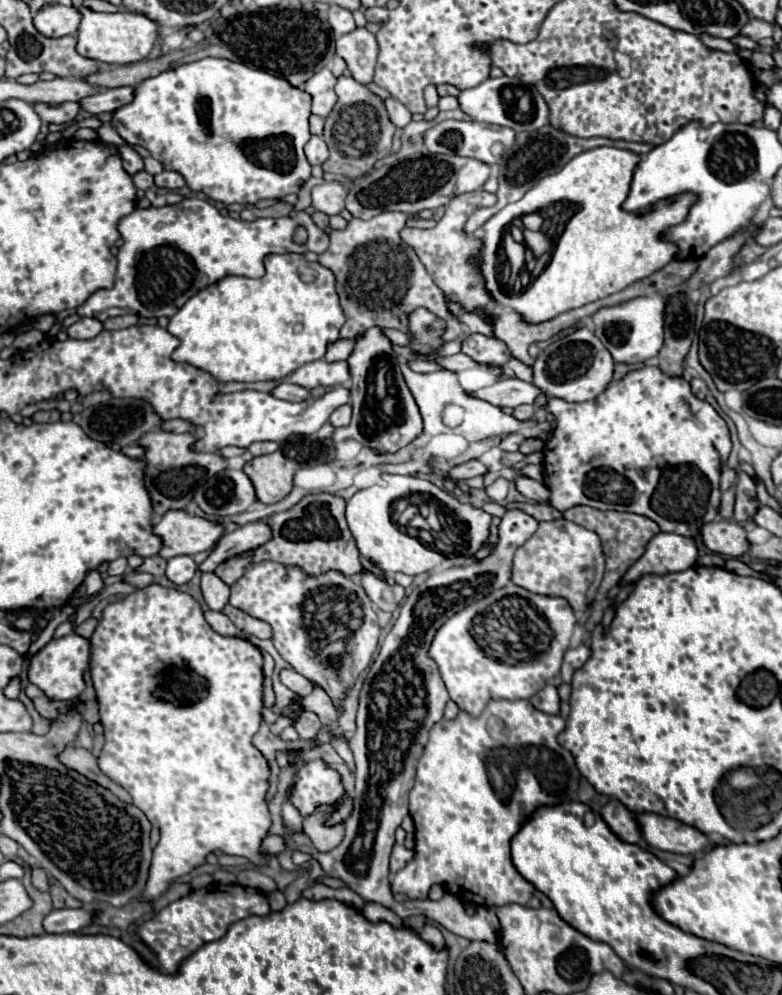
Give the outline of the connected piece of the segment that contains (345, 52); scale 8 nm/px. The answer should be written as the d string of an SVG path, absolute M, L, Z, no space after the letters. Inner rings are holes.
M355 29L337 39L337 55L345 59L353 79L363 85L373 81L373 69L377 59L375 35L367 29Z

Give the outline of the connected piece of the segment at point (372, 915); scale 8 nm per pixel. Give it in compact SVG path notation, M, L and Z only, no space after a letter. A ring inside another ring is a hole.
M367 903L361 913L363 913L363 917L365 917L367 921L371 921L371 923L381 923L381 921L385 921L385 923L393 925L395 929L401 929L401 927L403 927L403 921L401 921L399 915L395 915L391 909L387 909L387 907L383 907L383 905L377 905L377 903Z

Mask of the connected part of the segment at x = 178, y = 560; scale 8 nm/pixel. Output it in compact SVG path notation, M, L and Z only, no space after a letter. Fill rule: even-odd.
M177 555L167 561L167 577L175 585L187 583L195 575L195 571L197 571L197 563L189 555Z

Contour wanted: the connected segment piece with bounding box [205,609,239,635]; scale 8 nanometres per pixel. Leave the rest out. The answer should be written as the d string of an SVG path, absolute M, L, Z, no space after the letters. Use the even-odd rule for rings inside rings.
M205 611L205 619L207 623L221 635L237 635L237 627L231 623L231 619L227 619L227 615L223 615L221 611Z

